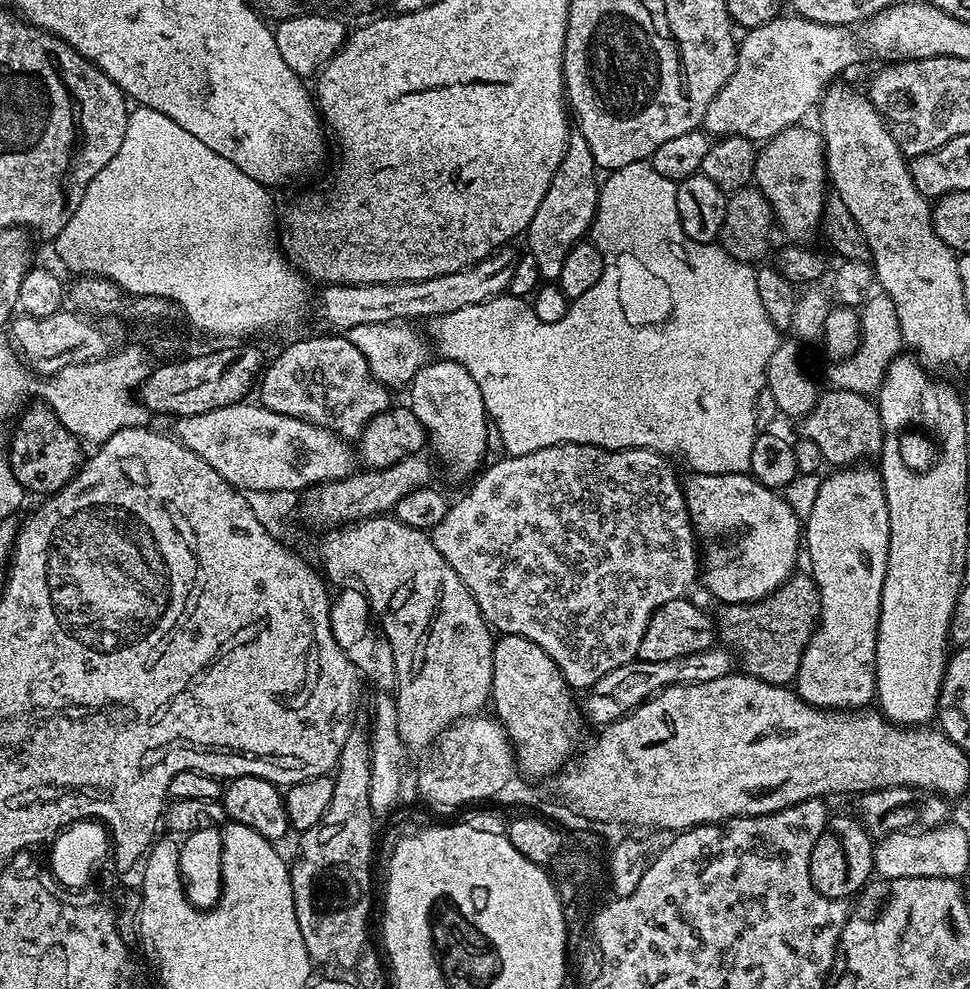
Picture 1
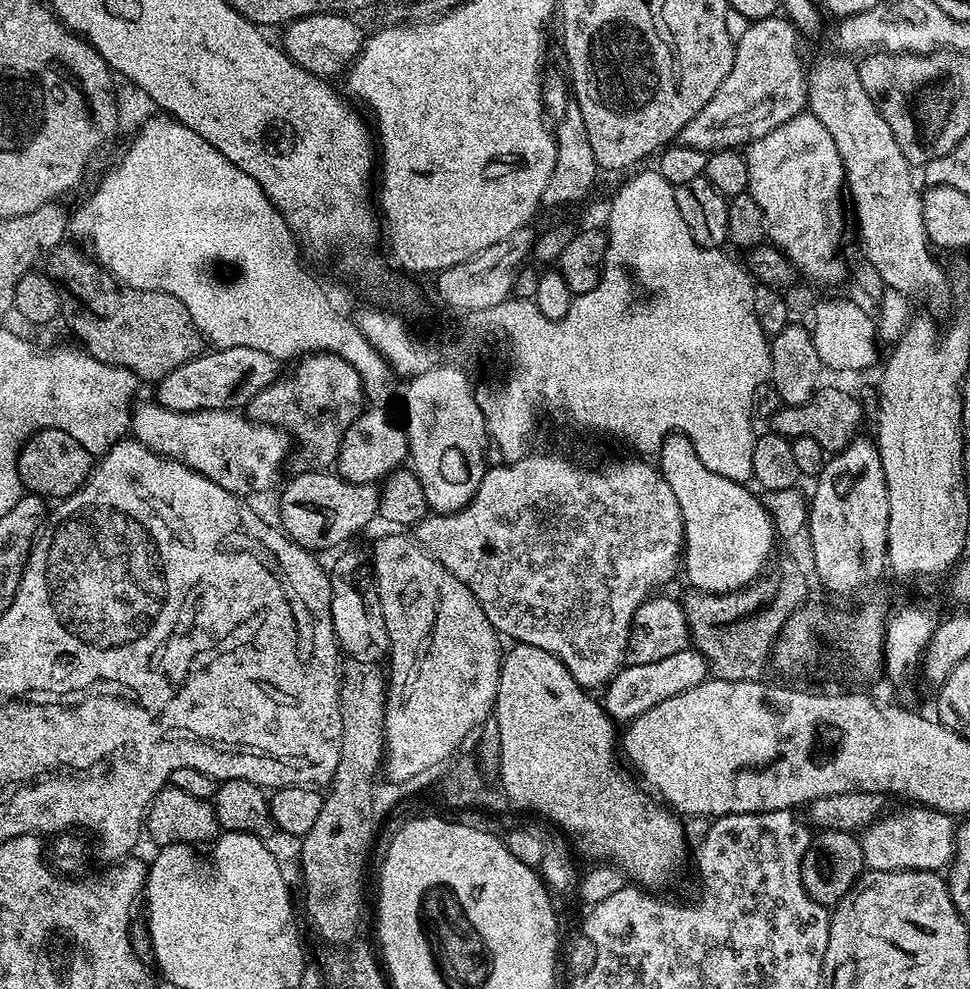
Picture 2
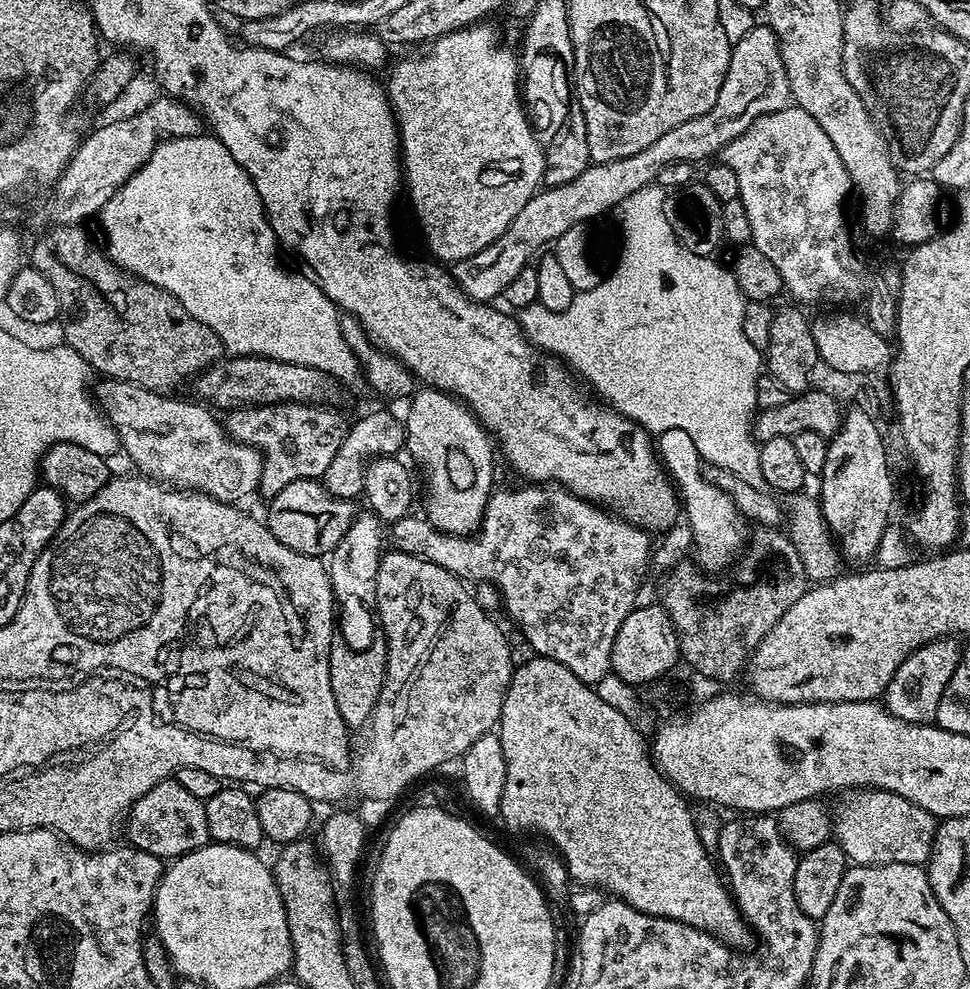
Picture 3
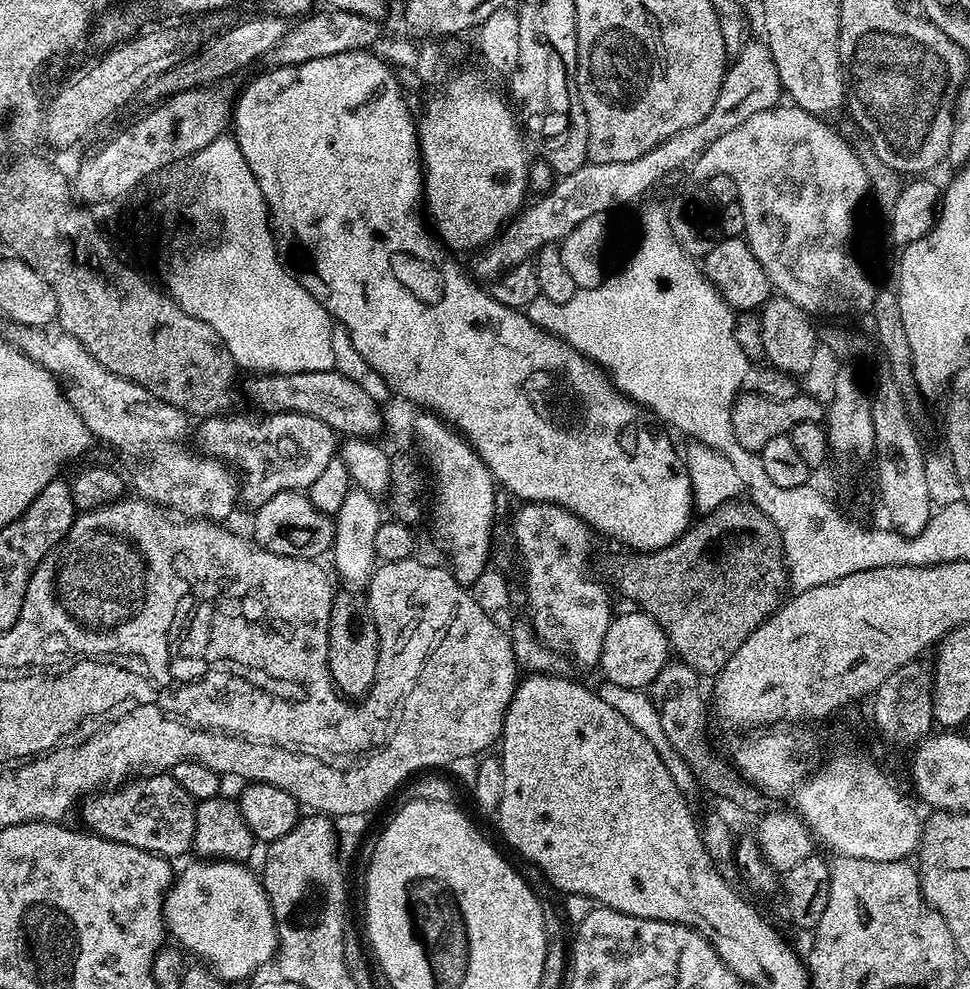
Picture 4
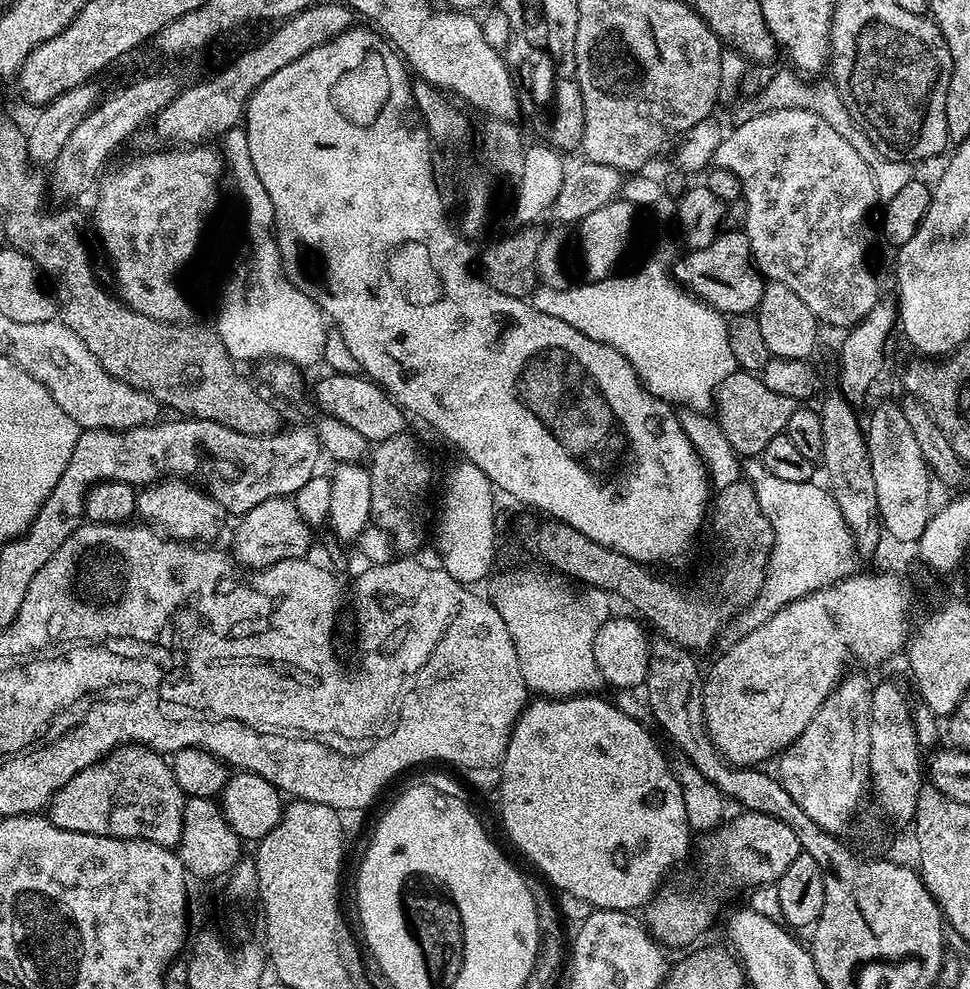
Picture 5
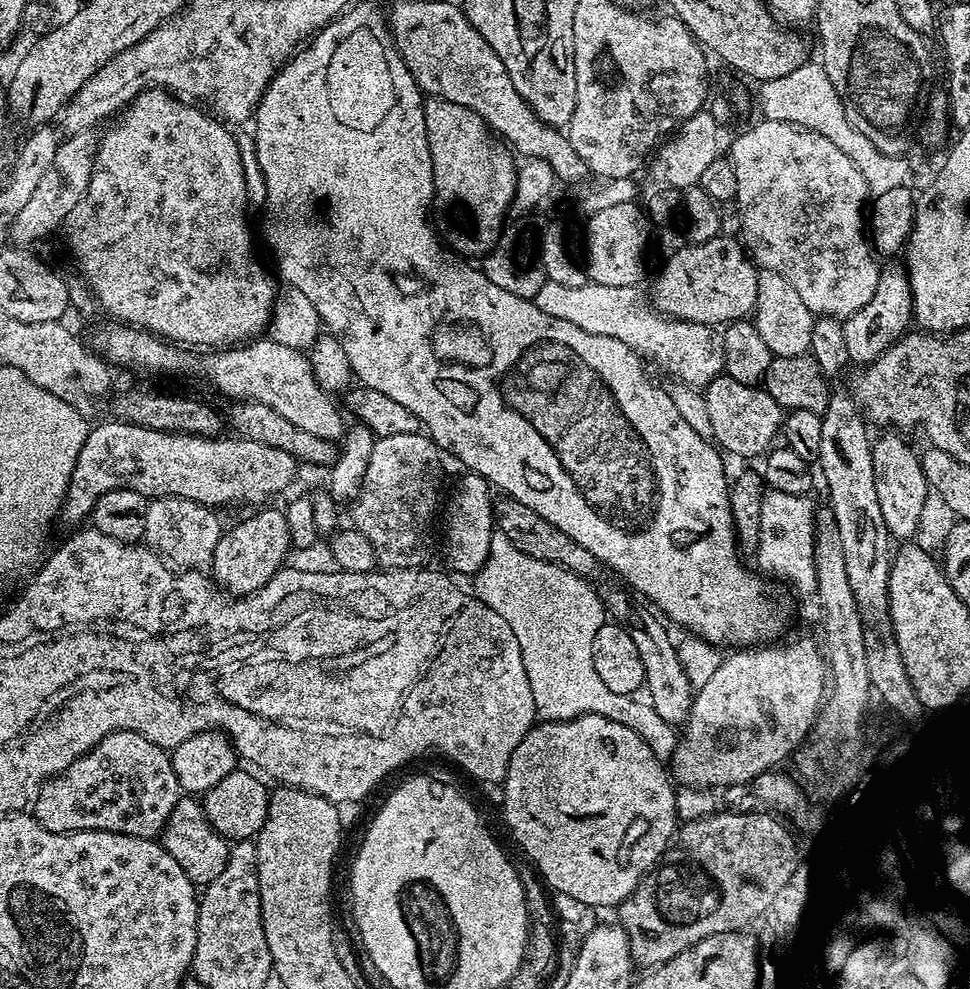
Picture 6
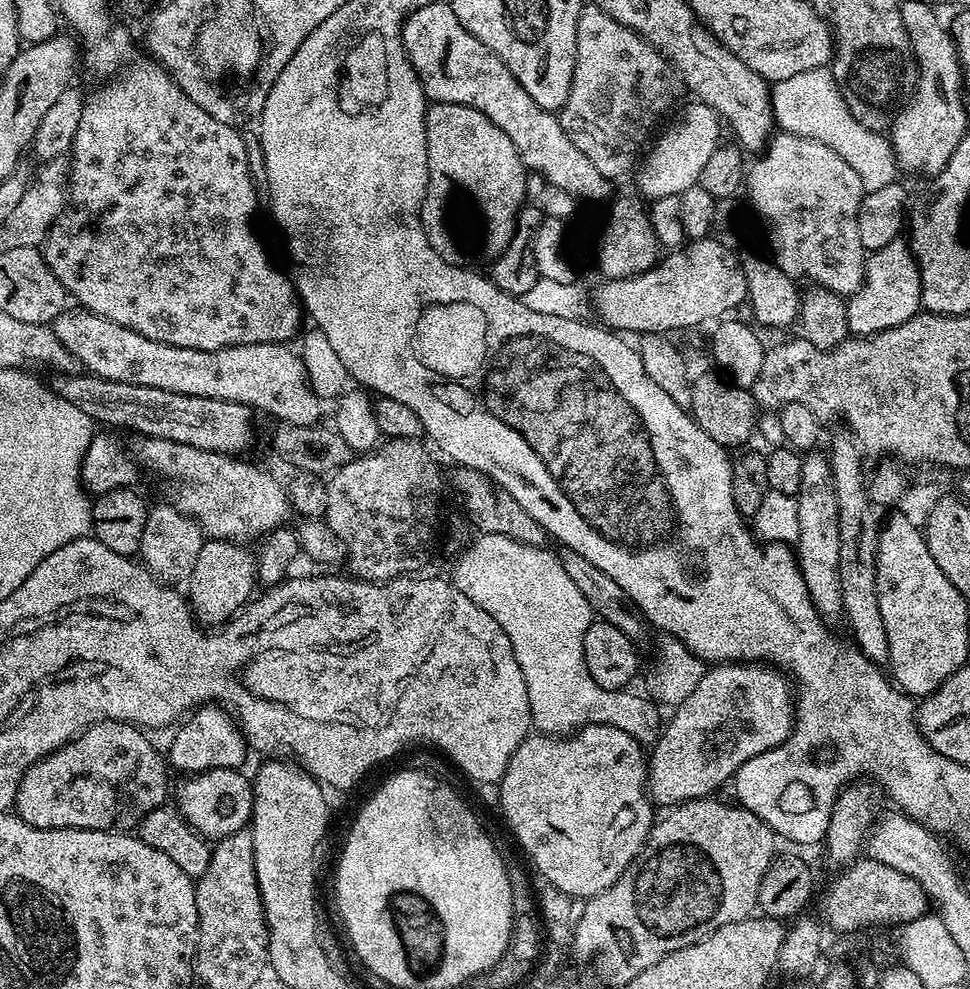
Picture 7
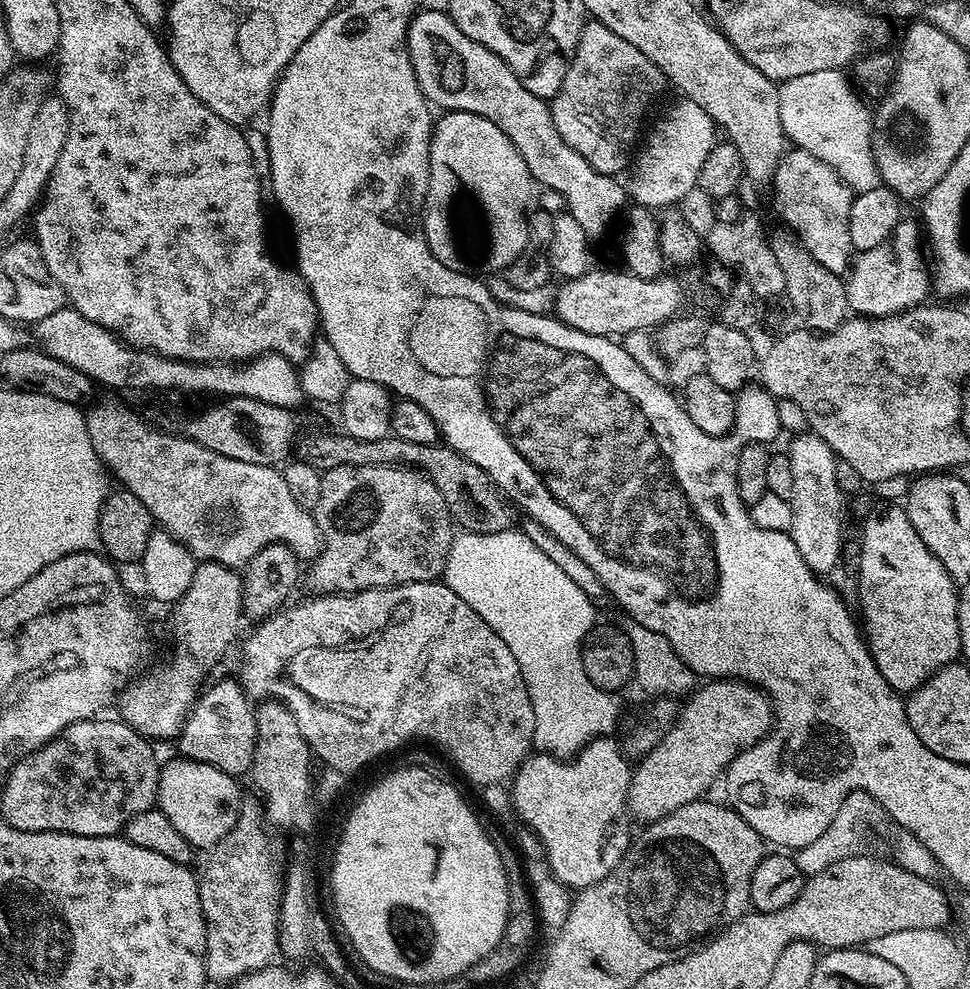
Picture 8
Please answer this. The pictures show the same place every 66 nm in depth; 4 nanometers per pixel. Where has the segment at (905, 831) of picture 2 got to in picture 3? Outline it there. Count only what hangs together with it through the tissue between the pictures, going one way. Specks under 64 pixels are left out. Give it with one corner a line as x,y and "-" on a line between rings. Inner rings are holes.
869,788
867,790
845,790
839,793
840,800
834,804
834,840
844,851
847,859
853,865
857,864
919,864
927,865
929,856
932,855
932,843
936,837
937,817
930,815
926,810
922,810
922,806
914,806
914,802
906,802
906,798
902,798
893,792
886,792
883,788

